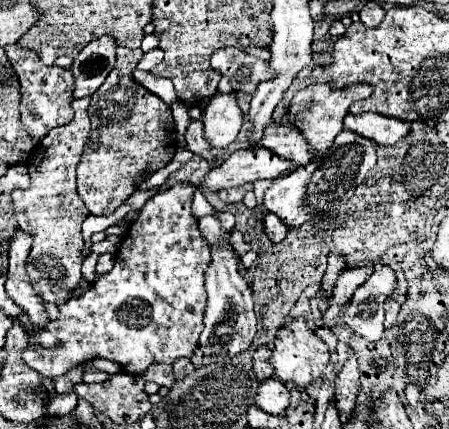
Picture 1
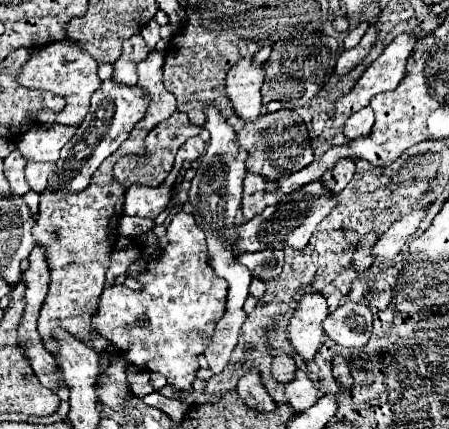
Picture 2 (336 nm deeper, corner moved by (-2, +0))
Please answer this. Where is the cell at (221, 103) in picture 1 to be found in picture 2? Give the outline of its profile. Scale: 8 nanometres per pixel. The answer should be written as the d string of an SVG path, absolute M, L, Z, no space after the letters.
M241 59L231 67L225 79L227 97L235 109L235 115L247 125L261 115L261 85L263 65L253 65L253 59Z

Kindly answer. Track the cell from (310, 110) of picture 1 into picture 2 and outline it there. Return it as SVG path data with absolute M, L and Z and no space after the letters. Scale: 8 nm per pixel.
M397 35L397 37L389 43L389 47L365 69L365 73L357 79L355 87L353 87L349 93L339 95L339 97L335 99L335 119L333 119L333 127L343 127L345 121L347 121L355 111L359 111L359 109L363 109L365 105L369 105L369 101L371 101L375 95L385 93L385 91L393 91L393 89L399 85L399 81L405 77L405 61L407 61L407 57L409 57L409 53L411 53L413 47L415 47L415 35Z

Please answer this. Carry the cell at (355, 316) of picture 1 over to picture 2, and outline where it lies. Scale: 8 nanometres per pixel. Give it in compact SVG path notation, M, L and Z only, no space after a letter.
M345 303L337 311L329 313L323 321L325 333L341 347L359 349L367 345L371 335L373 313L361 303Z

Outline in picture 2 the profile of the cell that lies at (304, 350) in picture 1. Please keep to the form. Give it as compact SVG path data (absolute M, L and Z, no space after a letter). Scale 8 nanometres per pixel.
M321 293L303 295L293 319L287 325L287 339L305 363L311 363L323 341L323 319L329 315L327 301Z

